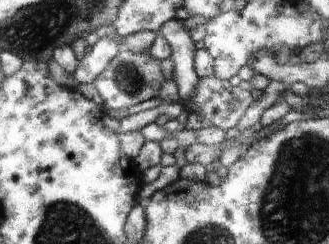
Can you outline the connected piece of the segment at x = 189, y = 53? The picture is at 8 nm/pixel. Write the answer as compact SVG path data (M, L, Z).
M177 18L169 20L161 26L161 36L168 40L171 47L171 60L173 60L173 79L178 88L181 104L185 100L191 100L196 94L199 76L195 72L194 56L196 53L195 42L189 36L189 28L182 20Z

